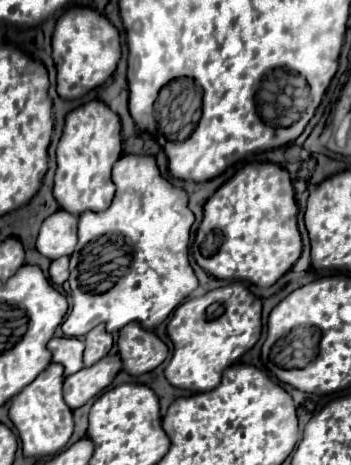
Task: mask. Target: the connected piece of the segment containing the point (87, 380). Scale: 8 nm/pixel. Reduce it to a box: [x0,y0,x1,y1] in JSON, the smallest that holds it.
[64,352,122,410]

